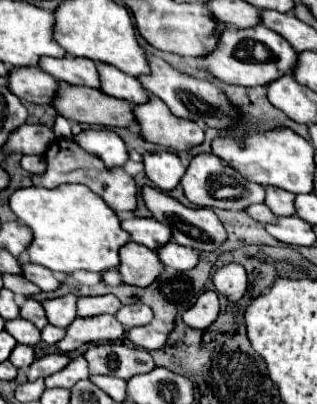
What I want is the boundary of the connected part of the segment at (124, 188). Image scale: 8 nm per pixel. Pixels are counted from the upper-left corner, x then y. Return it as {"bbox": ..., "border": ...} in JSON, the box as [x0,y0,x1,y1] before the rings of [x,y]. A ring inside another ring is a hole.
{"bbox":[31,140,137,212],"border":[[[55,140],[49,150],[45,152],[47,160],[47,170],[43,174],[33,174],[31,180],[35,186],[43,188],[55,188],[59,184],[75,182],[75,184],[85,184],[89,186],[95,194],[99,194],[109,208],[115,212],[119,210],[135,210],[137,206],[137,186],[133,178],[123,170],[123,168],[107,168],[99,158],[93,154],[87,154],[77,142],[73,140]]]}

